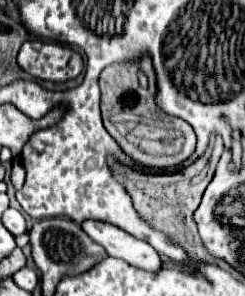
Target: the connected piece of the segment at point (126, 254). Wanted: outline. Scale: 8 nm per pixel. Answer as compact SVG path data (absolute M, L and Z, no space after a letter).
M87 220L81 226L97 244L101 244L107 250L109 256L123 258L125 262L141 270L157 272L163 268L163 260L157 254L157 250L151 248L151 244L123 232L121 228L111 226L107 222L95 222L95 220Z

